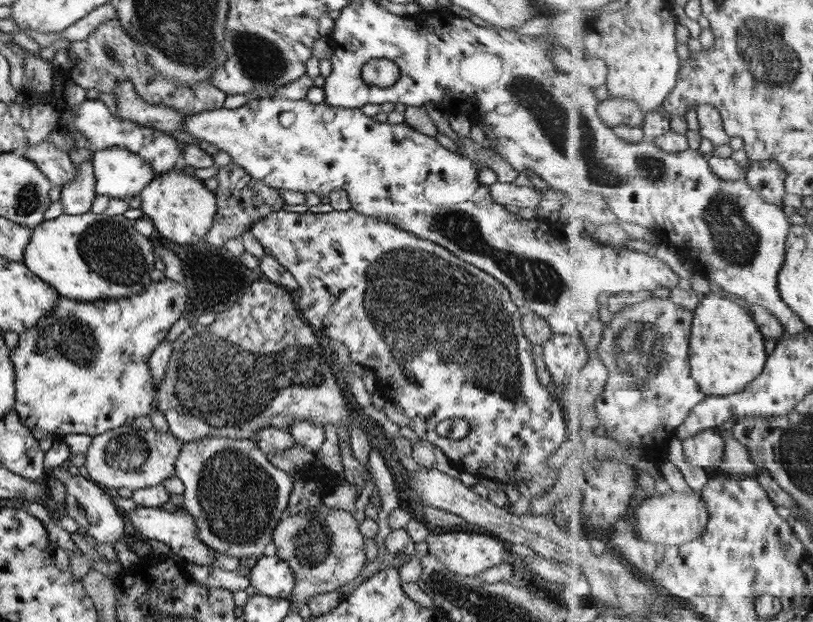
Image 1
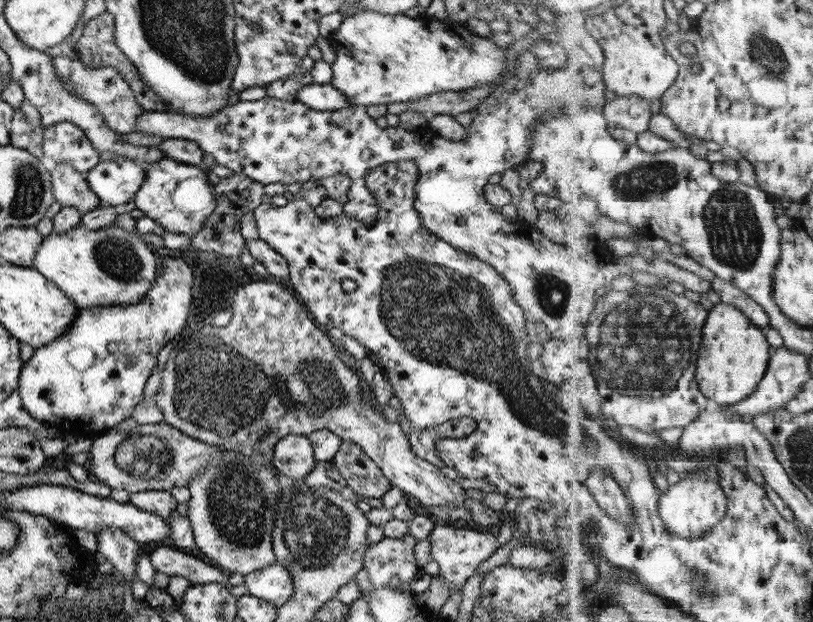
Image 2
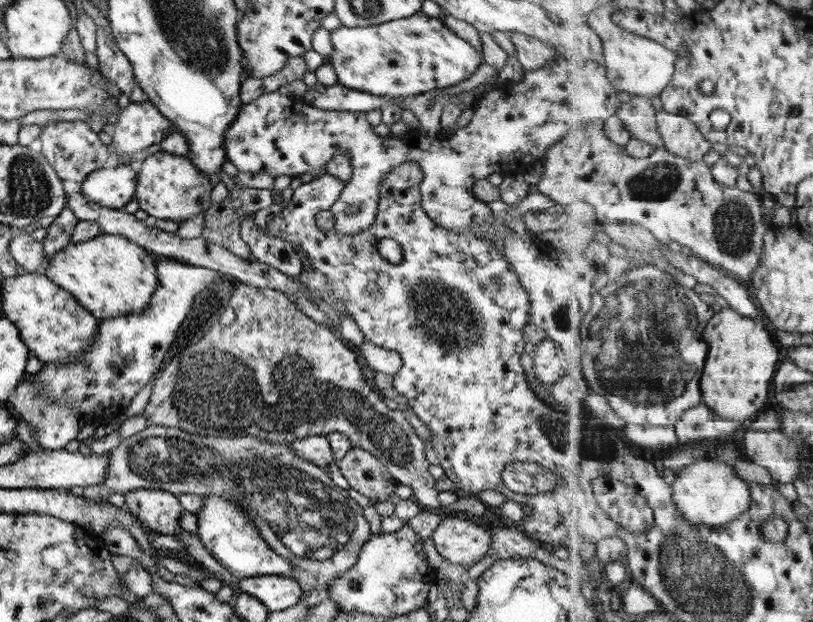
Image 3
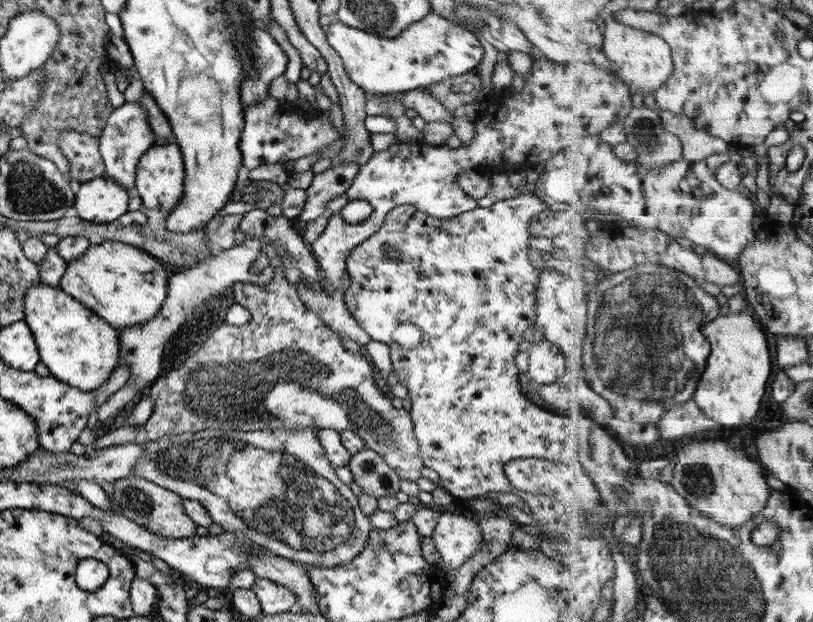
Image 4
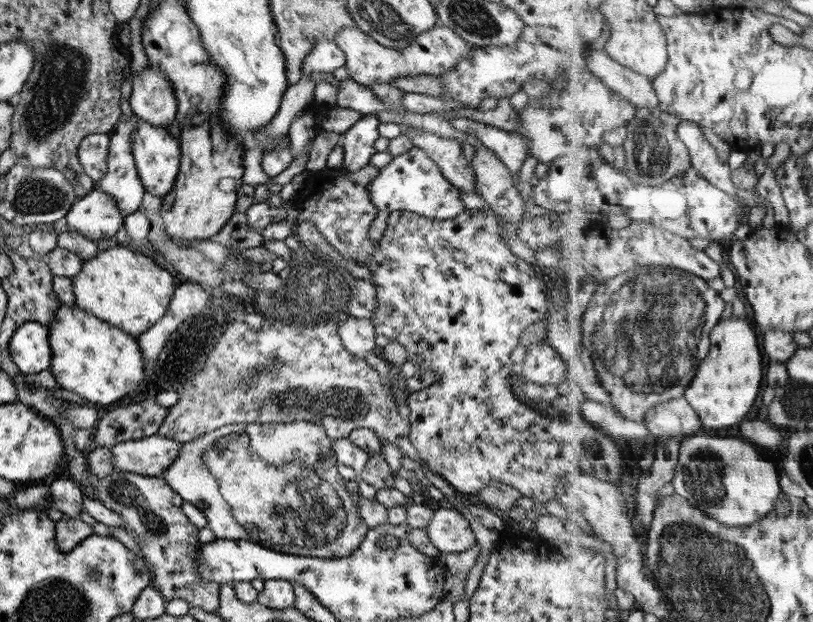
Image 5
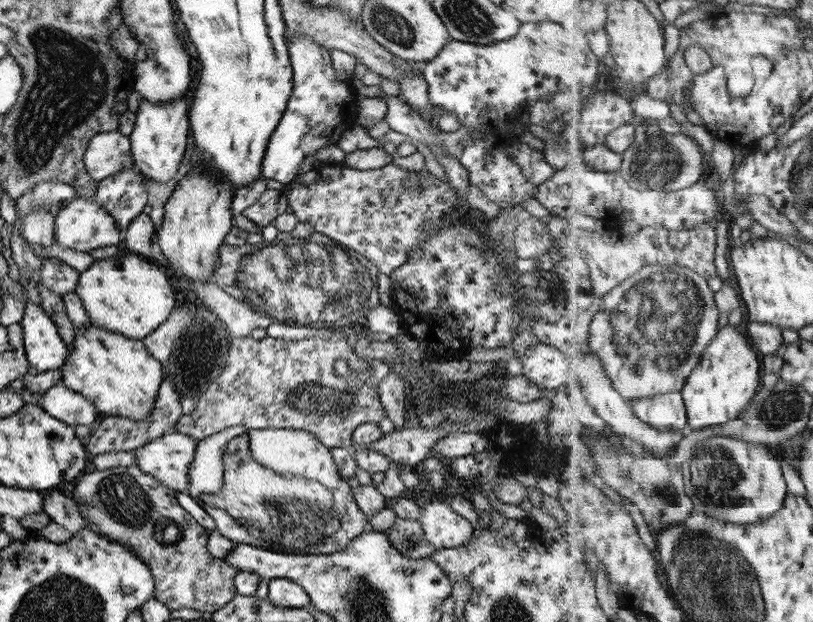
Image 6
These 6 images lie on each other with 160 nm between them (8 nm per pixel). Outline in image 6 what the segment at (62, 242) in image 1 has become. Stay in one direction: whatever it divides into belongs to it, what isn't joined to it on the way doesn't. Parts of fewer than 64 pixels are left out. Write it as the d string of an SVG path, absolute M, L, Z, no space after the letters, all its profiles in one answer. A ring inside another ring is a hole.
M124 252L111 258L94 260L87 269L79 273L73 291L80 299L92 325L97 325L113 334L119 334L125 339L141 340L147 337L167 319L180 302L180 299L175 296L174 287L169 284L169 274L166 270L150 259Z

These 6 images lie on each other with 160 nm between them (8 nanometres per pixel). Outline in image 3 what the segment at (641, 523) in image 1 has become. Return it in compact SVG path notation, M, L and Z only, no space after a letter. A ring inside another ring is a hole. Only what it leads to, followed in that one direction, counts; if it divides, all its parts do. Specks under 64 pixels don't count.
M704 459L675 471L676 478L672 484L674 503L693 524L706 528L728 525L750 509L749 485L739 478L733 466Z

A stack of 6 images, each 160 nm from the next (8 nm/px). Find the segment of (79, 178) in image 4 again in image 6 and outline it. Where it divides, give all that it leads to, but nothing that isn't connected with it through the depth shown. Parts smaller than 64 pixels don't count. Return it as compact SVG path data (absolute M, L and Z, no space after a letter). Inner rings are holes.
M118 130L94 134L87 143L82 161L94 181L108 179L108 176L134 164L128 136Z

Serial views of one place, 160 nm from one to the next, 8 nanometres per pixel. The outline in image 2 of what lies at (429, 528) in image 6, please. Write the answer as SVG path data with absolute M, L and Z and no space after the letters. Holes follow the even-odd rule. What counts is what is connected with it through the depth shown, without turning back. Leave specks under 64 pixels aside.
M436 524L428 536L431 558L438 566L438 576L457 589L457 594L463 583L477 570L478 564L489 558L498 548L496 537L491 534L477 532L474 529L453 528Z

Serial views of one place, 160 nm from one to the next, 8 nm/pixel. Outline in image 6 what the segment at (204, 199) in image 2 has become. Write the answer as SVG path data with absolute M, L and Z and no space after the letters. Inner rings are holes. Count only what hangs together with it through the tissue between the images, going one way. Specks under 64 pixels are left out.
M180 96L175 101L155 105L149 101L139 102L135 113L132 133L128 135L134 166L149 181L167 182L176 176L185 146L187 146L187 128L189 126L187 102Z

